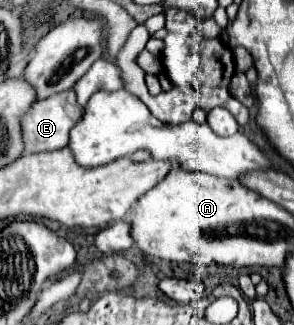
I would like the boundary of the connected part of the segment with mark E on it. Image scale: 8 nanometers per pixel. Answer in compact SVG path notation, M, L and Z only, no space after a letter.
M64 91L58 95L52 95L50 99L36 101L26 115L22 115L22 139L24 139L24 153L42 153L42 151L54 151L62 149L68 143L68 131L78 123L78 117L82 117L82 107L78 107L74 91Z

